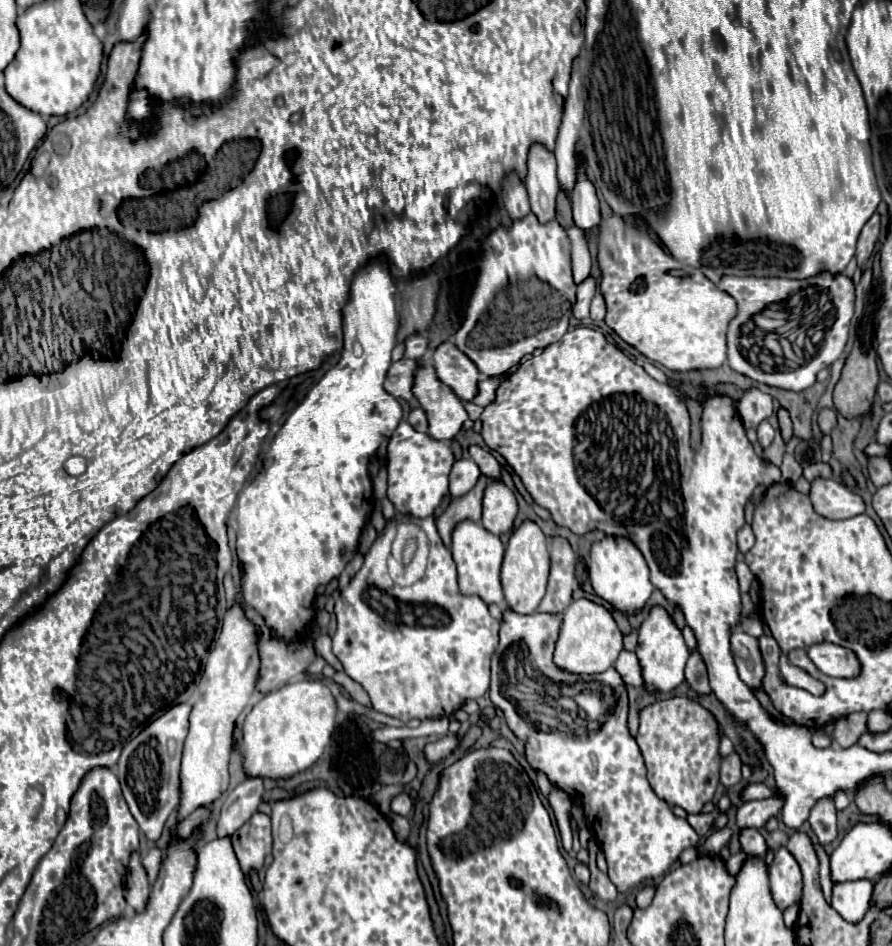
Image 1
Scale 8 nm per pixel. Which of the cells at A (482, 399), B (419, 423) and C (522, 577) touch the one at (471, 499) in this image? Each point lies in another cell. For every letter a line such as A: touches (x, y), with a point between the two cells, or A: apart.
A: apart
B: apart
C: apart

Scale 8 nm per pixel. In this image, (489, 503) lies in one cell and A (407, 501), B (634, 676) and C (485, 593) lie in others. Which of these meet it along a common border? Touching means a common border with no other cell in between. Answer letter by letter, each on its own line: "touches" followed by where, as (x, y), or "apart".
A: apart
B: apart
C: touches (488, 530)

